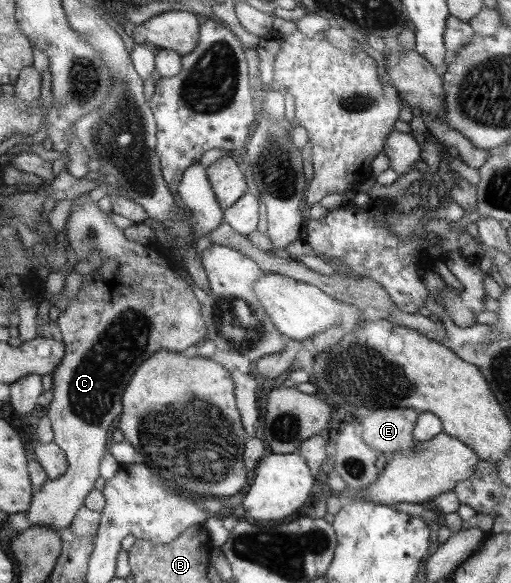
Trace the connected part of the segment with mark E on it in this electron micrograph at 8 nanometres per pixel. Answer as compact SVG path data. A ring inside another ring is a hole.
M406 408L374 409L358 425L362 441L386 458L393 453L411 451L416 442L413 429L417 414L415 410Z

